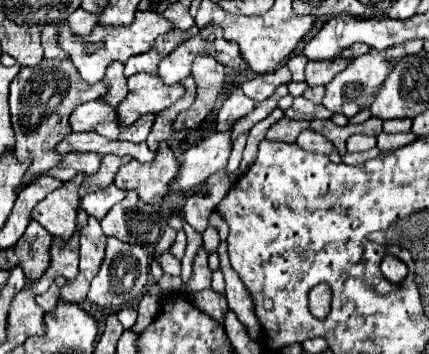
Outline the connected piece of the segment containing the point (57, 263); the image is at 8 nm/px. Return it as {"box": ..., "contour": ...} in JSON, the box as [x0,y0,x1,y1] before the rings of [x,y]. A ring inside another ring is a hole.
{"box":[28,238,78,294],"contour":[[[52,238],[50,266],[42,274],[42,278],[30,282],[28,290],[32,290],[32,294],[42,294],[44,290],[48,290],[48,286],[54,282],[56,276],[64,276],[66,280],[72,280],[76,278],[76,274],[78,274],[78,242]]]}

